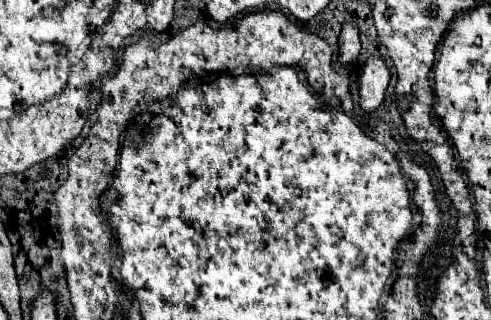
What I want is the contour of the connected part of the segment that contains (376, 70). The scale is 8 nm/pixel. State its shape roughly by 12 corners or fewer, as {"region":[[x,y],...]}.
{"region":[[380,56],[366,60],[360,76],[360,106],[376,110],[390,82]]}

